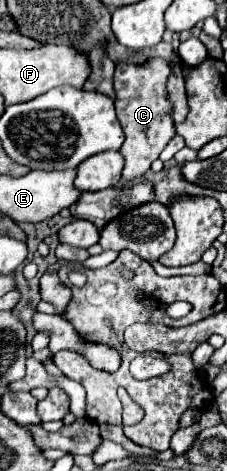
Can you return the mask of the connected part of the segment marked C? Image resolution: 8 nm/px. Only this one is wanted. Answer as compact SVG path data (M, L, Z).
M149 60L141 66L117 64L115 68L115 92L117 92L115 108L121 128L125 132L125 142L119 150L125 158L121 184L141 180L143 174L149 170L151 162L159 158L161 148L165 148L169 138L175 134L171 120L171 104L165 96L165 82L169 72L171 70L165 60Z

